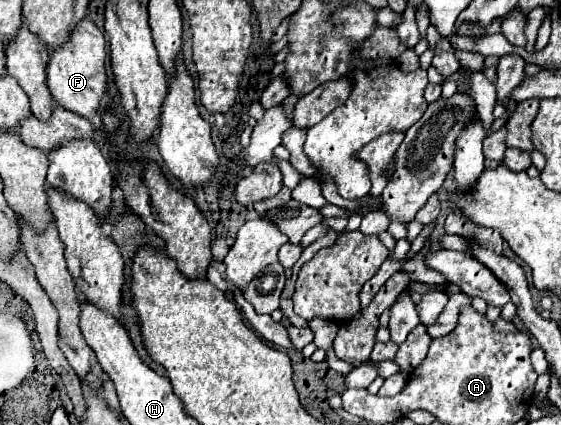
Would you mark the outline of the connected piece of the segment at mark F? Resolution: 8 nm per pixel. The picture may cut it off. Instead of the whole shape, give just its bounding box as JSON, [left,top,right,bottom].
[47,16,107,118]

